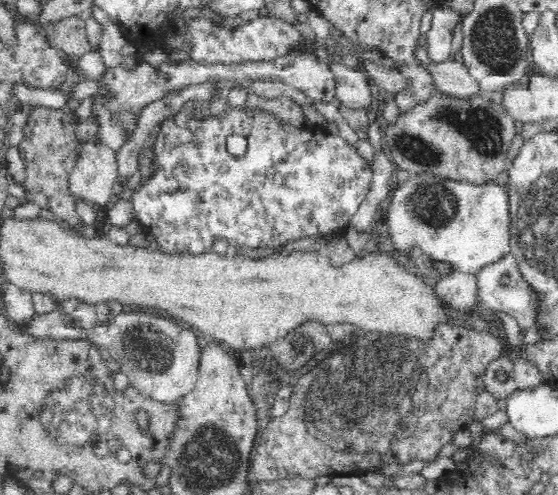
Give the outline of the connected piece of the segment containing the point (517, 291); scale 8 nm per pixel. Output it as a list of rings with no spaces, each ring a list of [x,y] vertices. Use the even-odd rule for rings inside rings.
[[[509,253],[503,255],[501,259],[493,263],[484,265],[475,273],[476,288],[478,289],[478,299],[487,308],[494,309],[497,312],[505,312],[513,316],[520,327],[520,331],[527,331],[535,326],[536,307],[538,299],[536,293],[532,291],[531,286],[523,279],[519,271],[516,259]]]

